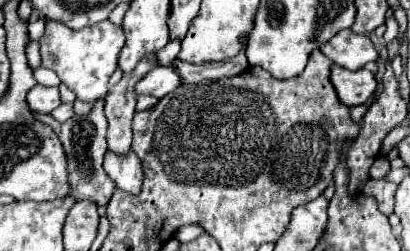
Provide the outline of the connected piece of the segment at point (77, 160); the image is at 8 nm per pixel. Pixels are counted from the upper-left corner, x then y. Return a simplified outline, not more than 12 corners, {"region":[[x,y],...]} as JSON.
{"region":[[103,99],[87,115],[49,125],[69,159],[75,199],[107,207],[115,183],[103,171]]}

